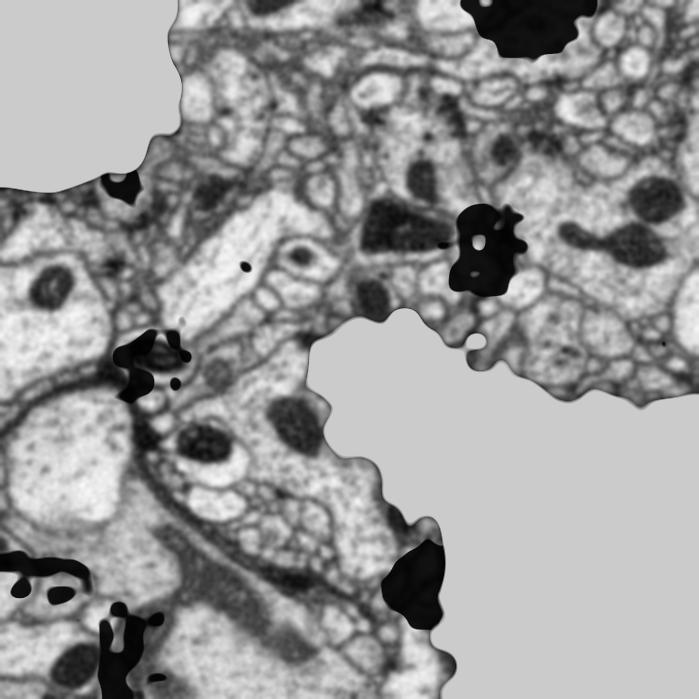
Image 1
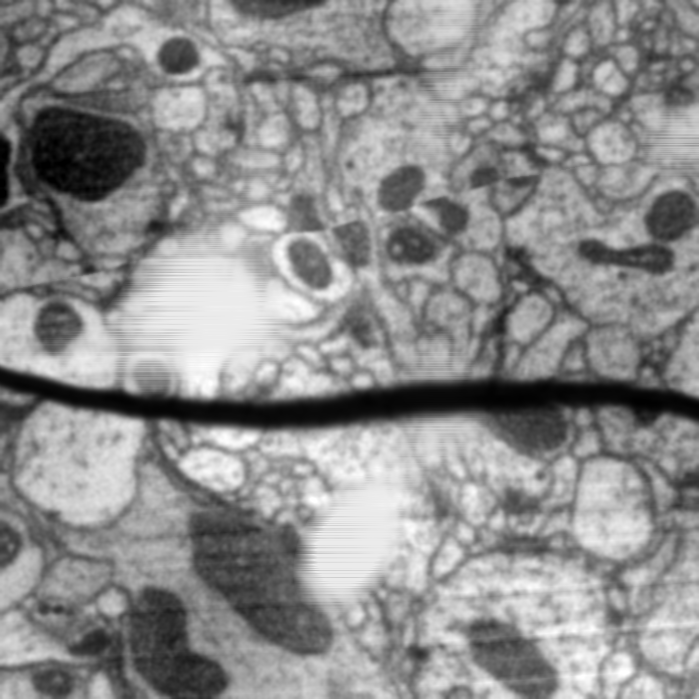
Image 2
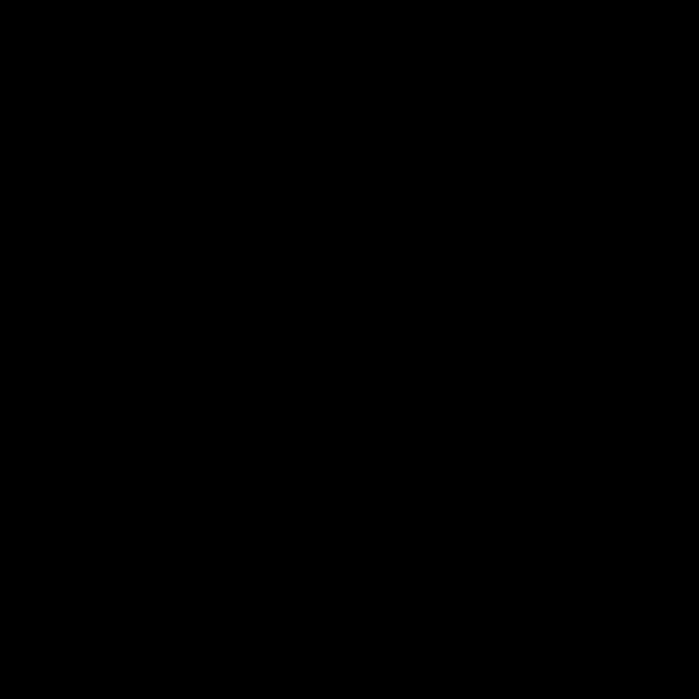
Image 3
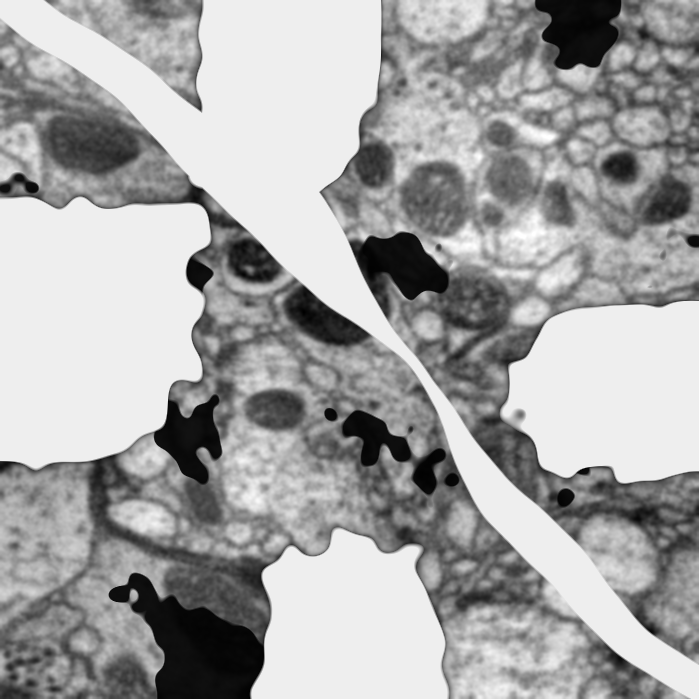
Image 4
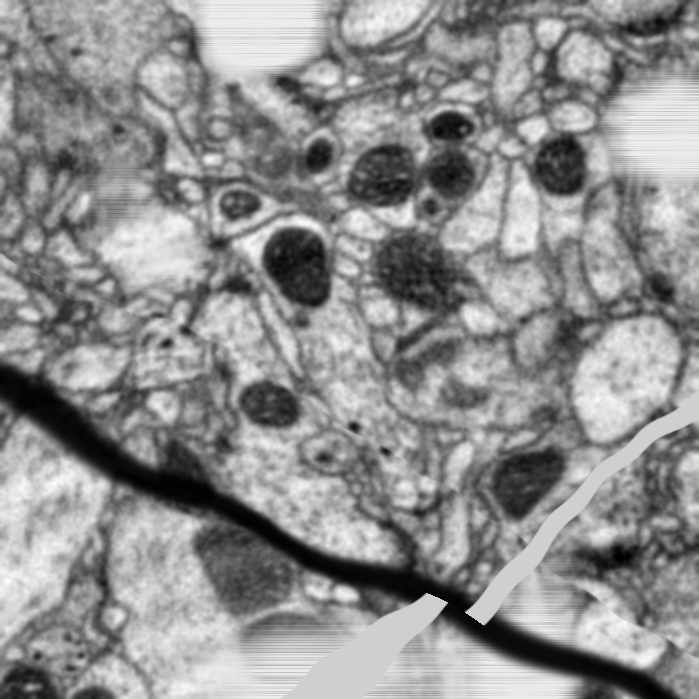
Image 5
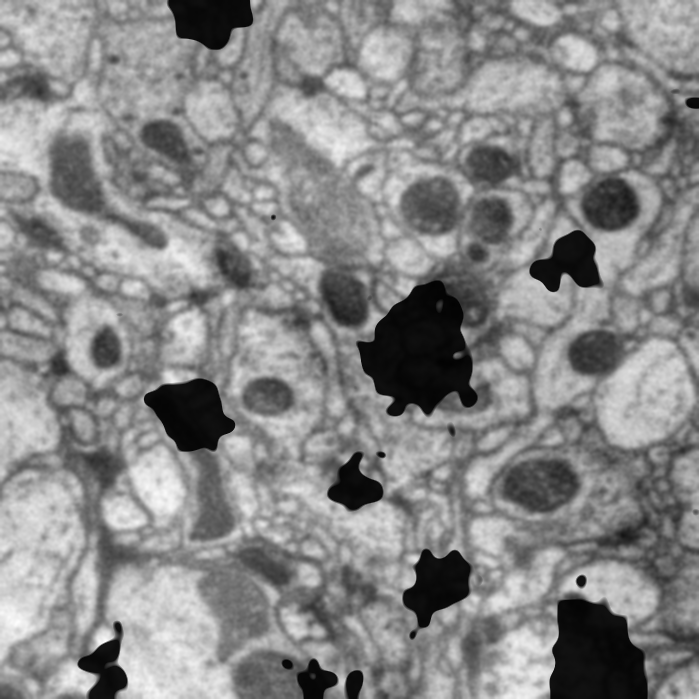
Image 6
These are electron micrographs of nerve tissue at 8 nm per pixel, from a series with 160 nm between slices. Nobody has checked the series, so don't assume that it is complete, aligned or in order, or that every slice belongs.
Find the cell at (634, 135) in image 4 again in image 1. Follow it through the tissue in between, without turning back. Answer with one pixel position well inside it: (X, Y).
(636, 127)

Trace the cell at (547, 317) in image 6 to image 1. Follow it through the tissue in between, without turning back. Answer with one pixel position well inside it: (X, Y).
(608, 338)

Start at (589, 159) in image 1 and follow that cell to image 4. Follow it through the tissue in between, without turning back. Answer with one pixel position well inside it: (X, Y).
(626, 173)

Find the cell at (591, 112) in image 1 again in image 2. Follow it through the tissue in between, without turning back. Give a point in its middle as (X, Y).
(555, 130)

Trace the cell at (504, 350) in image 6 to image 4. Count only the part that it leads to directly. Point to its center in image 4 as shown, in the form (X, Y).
(531, 313)

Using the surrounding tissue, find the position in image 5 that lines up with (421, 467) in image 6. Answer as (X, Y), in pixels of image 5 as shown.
(420, 496)

